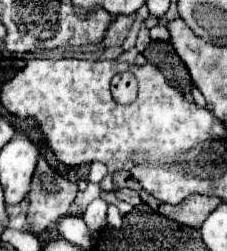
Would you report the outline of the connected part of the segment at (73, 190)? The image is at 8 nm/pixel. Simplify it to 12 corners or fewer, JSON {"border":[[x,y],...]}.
{"border":[[43,157],[29,191],[29,231],[63,219],[77,185]]}

